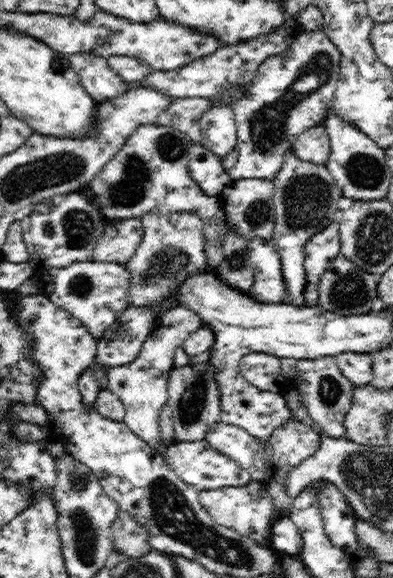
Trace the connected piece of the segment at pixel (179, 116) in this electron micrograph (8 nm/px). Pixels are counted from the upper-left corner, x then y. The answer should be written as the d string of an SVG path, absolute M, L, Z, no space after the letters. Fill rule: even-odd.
M203 97L176 98L157 117L156 124L169 126L187 134L187 138L192 139L196 145L200 145L203 140L203 132L199 128L199 120L214 102Z

